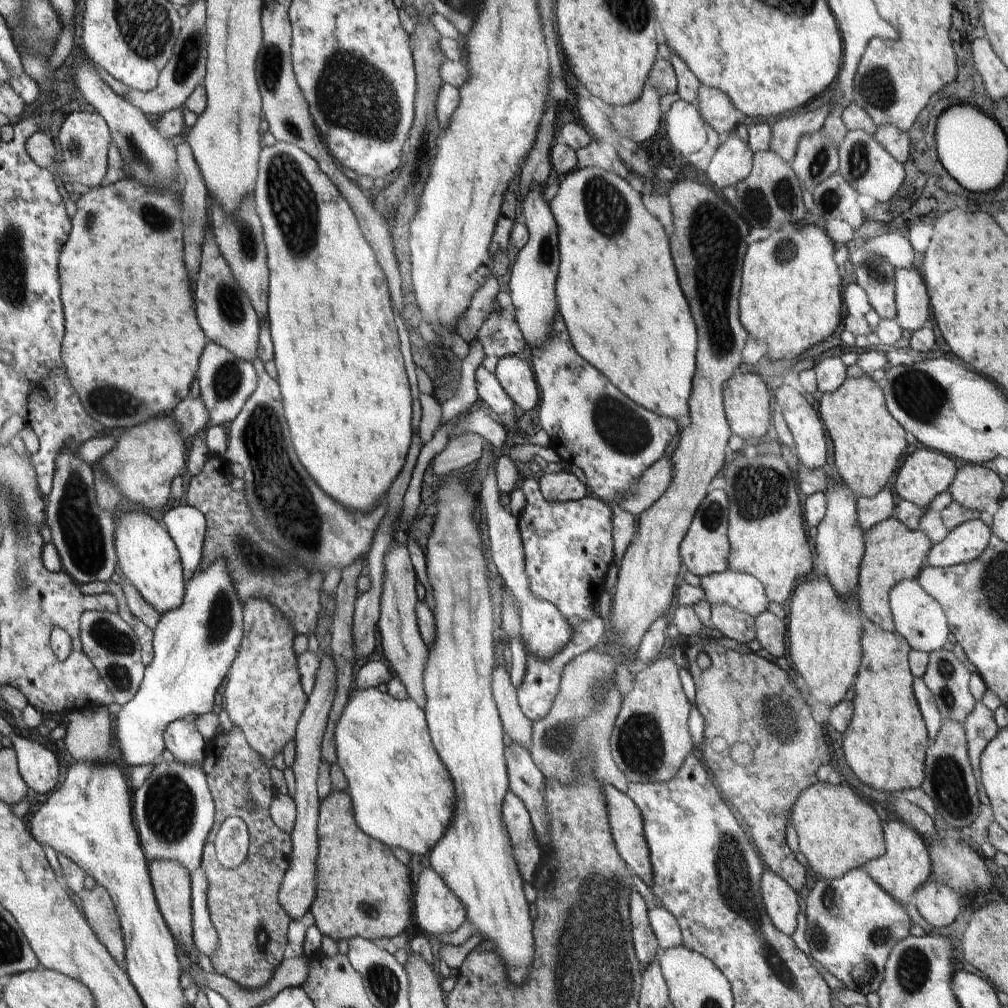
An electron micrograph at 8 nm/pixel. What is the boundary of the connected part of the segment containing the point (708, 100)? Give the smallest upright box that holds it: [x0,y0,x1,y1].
[697,86,741,134]

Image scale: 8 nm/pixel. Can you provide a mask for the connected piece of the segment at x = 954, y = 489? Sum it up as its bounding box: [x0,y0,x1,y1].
[949,464,1003,512]

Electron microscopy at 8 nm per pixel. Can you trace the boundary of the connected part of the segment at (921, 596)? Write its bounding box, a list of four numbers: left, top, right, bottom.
[889,580,949,652]

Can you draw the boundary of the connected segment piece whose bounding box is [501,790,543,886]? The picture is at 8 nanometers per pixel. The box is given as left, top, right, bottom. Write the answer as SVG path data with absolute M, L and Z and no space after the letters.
M511 790L505 792L501 802L501 822L505 824L505 830L509 834L513 846L513 860L517 864L517 872L523 884L527 882L533 886L537 868L543 862L543 850L535 840L535 832L525 804Z

